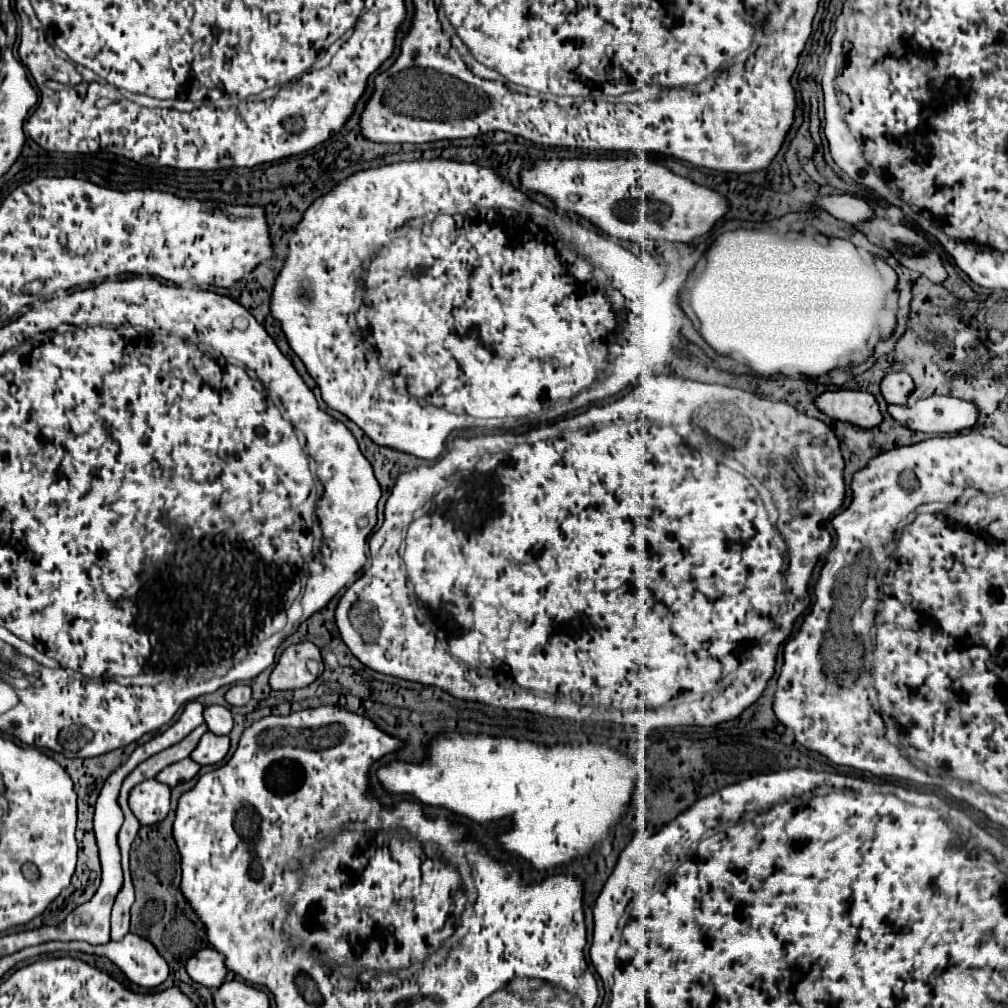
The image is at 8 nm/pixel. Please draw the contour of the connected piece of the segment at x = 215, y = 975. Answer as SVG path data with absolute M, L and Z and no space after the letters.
M212 948L198 950L194 956L186 960L184 966L186 966L186 974L194 982L212 990L226 980L226 972L228 972L224 966L224 956Z

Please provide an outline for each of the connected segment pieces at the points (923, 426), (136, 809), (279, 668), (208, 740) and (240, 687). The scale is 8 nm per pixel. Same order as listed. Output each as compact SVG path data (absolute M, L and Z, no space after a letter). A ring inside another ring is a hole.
M952 396L924 398L914 408L888 406L888 412L902 426L928 434L952 434L974 426L978 418L978 408L972 402Z
M144 780L132 788L128 804L142 826L162 822L170 810L170 788L158 780Z
M300 642L300 644L288 646L280 654L268 684L274 690L304 688L318 678L322 668L324 666L322 666L320 650L312 642Z
M206 732L200 738L200 742L194 748L194 752L190 754L190 758L194 762L198 762L200 766L212 766L212 764L218 764L218 762L224 760L228 748L230 748L228 736L216 736L216 734Z
M234 684L234 686L226 692L224 698L226 698L226 702L228 702L230 706L244 706L244 704L248 704L250 696L252 696L250 686L246 686L246 684ZM238 702L242 702L242 704L238 704Z

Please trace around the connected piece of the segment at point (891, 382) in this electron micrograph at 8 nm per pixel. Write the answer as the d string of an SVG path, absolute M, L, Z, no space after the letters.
M894 372L882 380L880 390L888 404L906 404L908 396L914 390L914 382L906 372Z

